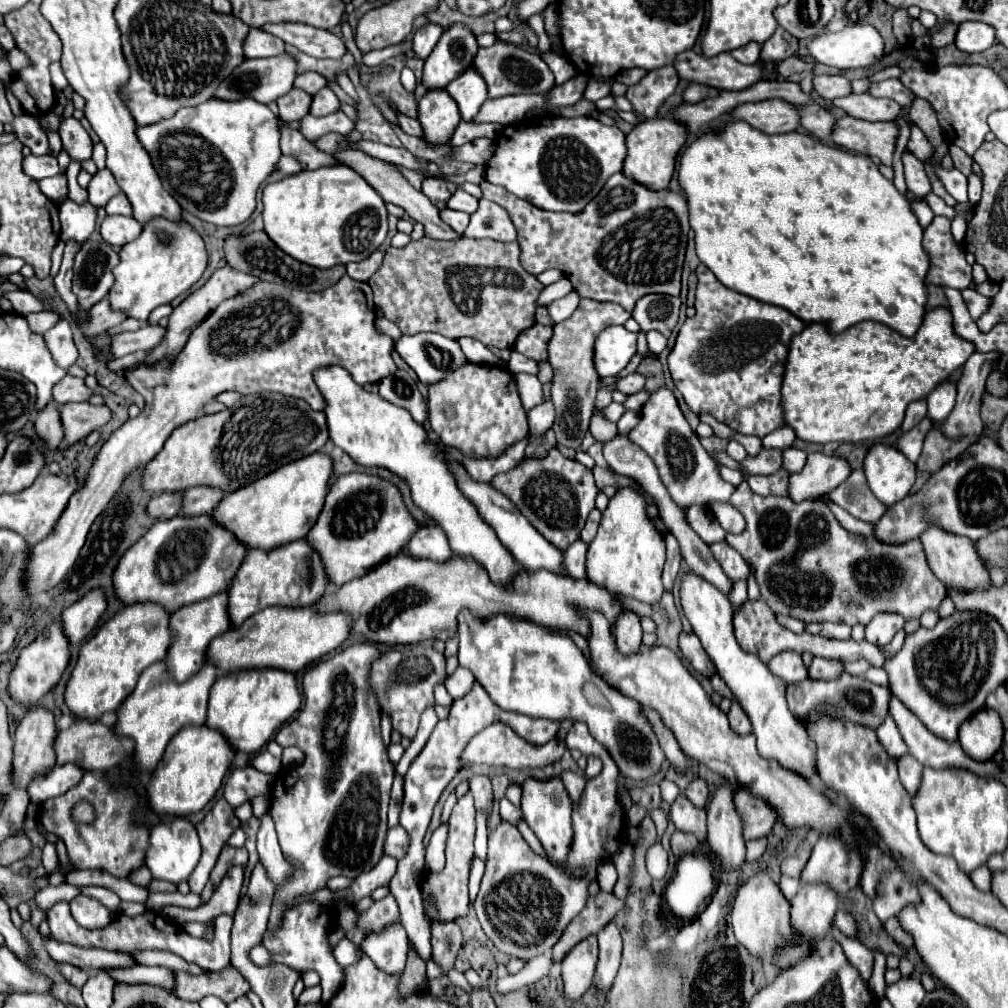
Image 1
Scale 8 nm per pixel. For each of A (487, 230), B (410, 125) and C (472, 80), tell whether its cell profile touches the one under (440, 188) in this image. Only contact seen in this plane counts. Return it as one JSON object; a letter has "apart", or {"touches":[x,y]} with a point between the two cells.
{"A":"apart","B":"apart","C":"apart"}

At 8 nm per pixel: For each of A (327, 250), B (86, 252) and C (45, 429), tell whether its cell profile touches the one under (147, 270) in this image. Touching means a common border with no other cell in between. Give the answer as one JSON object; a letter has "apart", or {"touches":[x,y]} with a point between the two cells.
{"A":"apart","B":{"touches":[113,272]},"C":"apart"}

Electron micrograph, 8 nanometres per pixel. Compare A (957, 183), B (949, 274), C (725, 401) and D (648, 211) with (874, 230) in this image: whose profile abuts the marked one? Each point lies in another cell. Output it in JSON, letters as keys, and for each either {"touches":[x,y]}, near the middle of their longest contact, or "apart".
{"A":"apart","B":{"touches":[927,256]},"C":{"touches":[752,297]},"D":{"touches":[687,207]}}

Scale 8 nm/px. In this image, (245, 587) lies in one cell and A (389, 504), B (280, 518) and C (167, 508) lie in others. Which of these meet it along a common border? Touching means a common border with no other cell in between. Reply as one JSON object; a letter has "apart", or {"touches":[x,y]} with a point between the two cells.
{"A":{"touches":[320,560]},"B":{"touches":[276,547]},"C":"apart"}

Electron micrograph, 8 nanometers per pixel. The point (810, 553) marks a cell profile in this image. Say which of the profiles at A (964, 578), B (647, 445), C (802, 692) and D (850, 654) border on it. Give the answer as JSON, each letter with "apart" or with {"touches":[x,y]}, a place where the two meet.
{"A":{"touches":[928,565]},"B":{"touches":[733,493]},"C":"apart","D":{"touches":[767,606]}}

